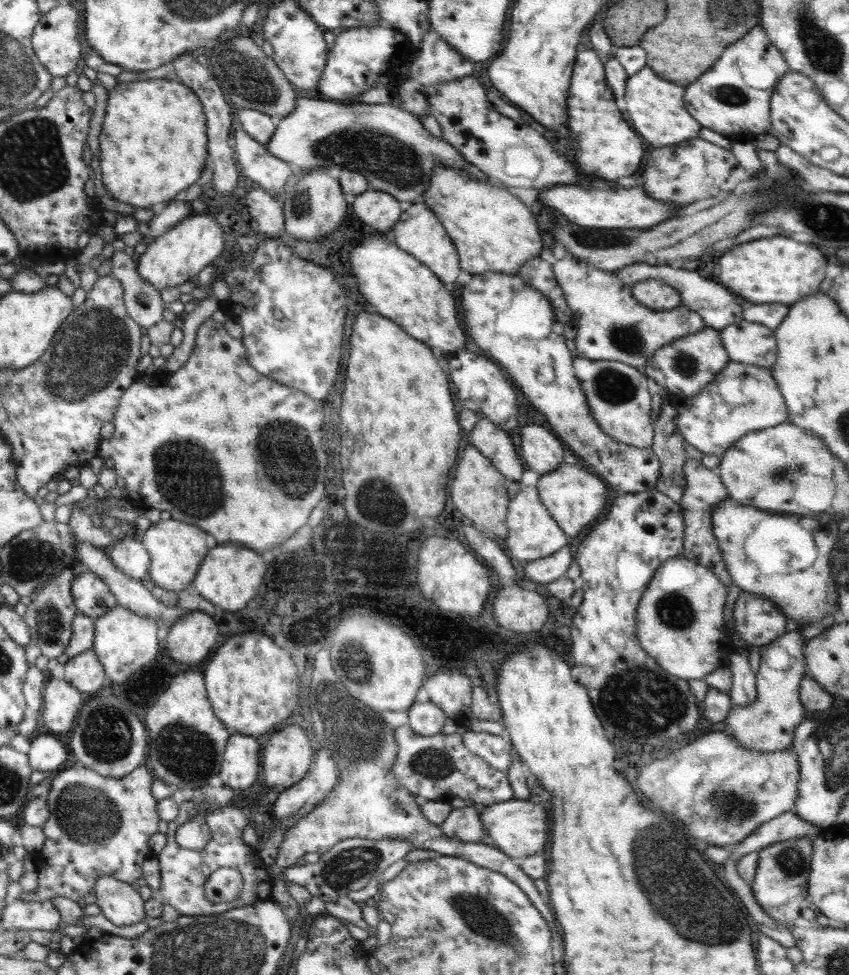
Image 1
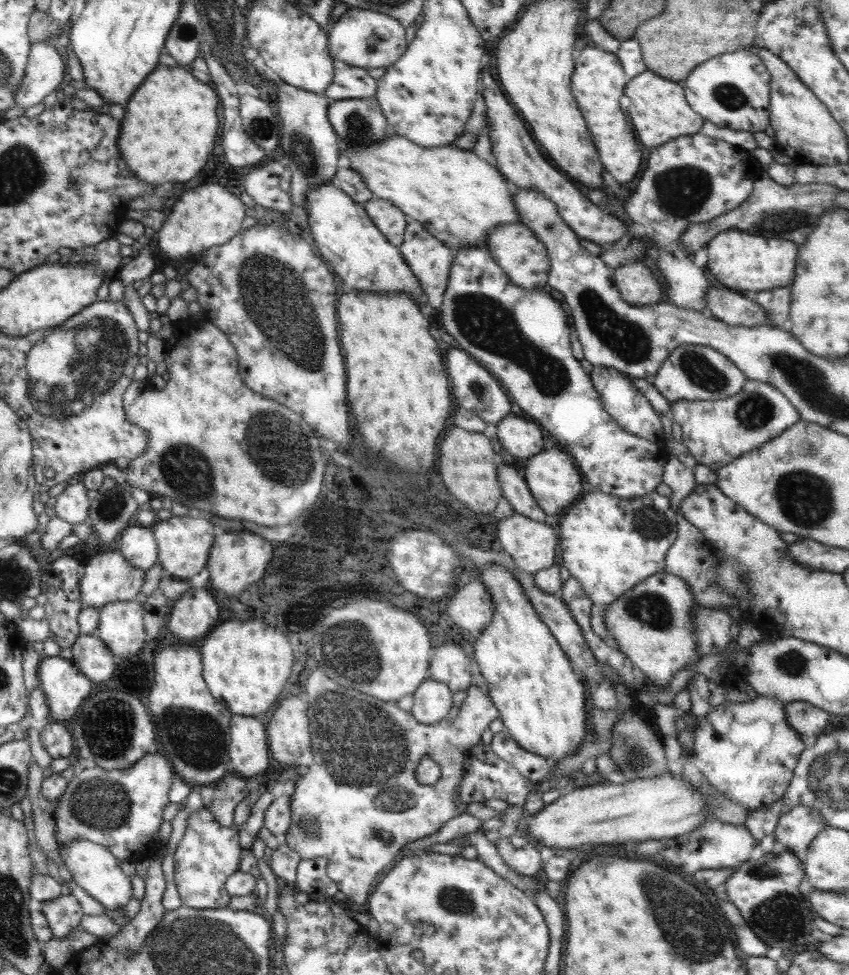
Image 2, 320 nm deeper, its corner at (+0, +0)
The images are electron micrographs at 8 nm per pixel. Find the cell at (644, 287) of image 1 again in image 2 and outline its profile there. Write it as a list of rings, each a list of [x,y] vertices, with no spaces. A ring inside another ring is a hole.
[[[628,262],[613,269],[622,300],[633,305],[651,305],[662,300],[662,282],[656,271],[642,262]]]

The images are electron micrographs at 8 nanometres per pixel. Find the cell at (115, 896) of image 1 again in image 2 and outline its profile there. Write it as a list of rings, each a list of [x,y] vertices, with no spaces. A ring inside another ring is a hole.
[[[78,839],[67,845],[59,844],[58,852],[74,882],[102,906],[109,909],[122,908],[130,902],[133,897],[131,878],[122,871],[119,860],[105,846],[86,839]]]

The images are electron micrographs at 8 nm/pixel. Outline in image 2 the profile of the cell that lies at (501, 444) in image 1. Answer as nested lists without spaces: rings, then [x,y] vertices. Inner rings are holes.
[[[498,461],[497,479],[502,489],[503,497],[518,515],[544,523],[547,515],[534,500],[525,478],[518,474],[515,465]]]

